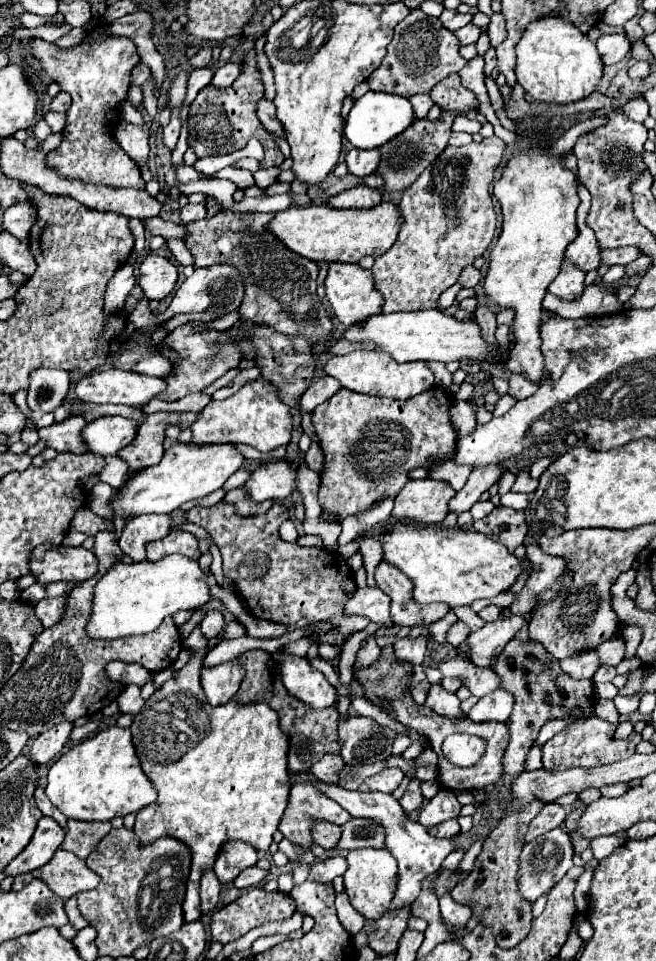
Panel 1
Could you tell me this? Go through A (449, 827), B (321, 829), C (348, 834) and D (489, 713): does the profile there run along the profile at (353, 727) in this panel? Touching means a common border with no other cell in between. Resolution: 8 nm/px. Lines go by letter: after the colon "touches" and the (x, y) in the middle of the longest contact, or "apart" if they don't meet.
A: apart
B: apart
C: apart
D: apart

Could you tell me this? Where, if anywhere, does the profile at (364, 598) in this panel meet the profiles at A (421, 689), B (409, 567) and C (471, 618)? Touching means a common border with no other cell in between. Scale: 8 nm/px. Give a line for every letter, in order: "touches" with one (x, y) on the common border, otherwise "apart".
A: apart
B: apart
C: apart

